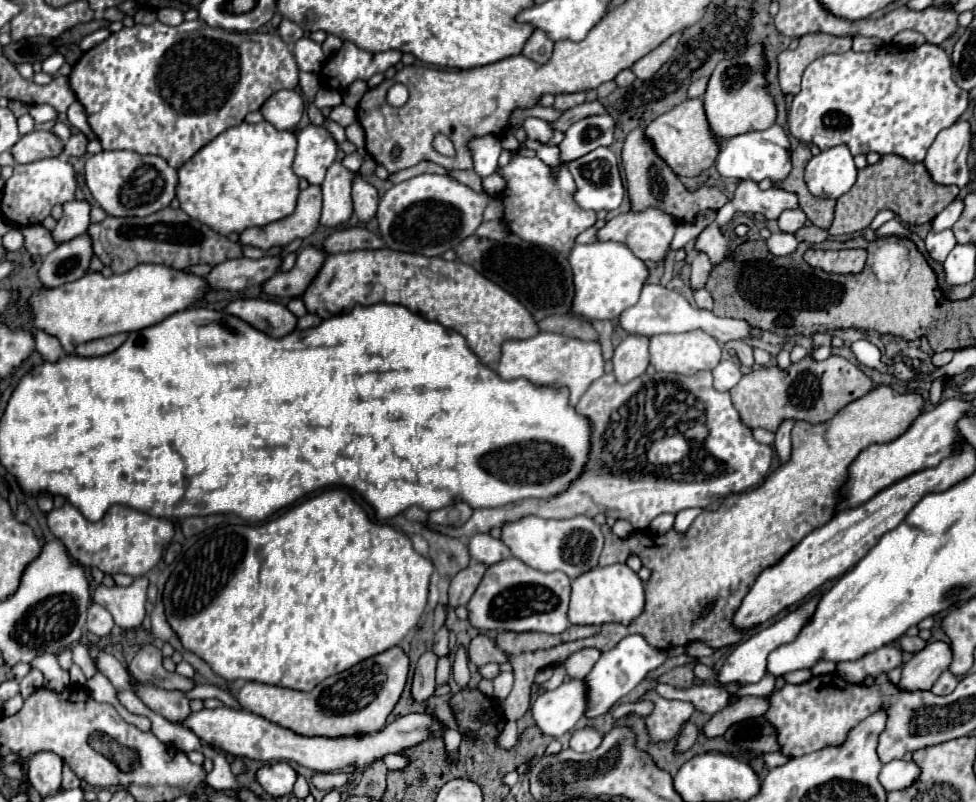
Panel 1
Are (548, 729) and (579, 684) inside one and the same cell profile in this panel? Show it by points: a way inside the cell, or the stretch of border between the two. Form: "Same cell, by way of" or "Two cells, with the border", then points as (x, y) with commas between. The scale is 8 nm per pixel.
Same cell, by way of (562, 707)

